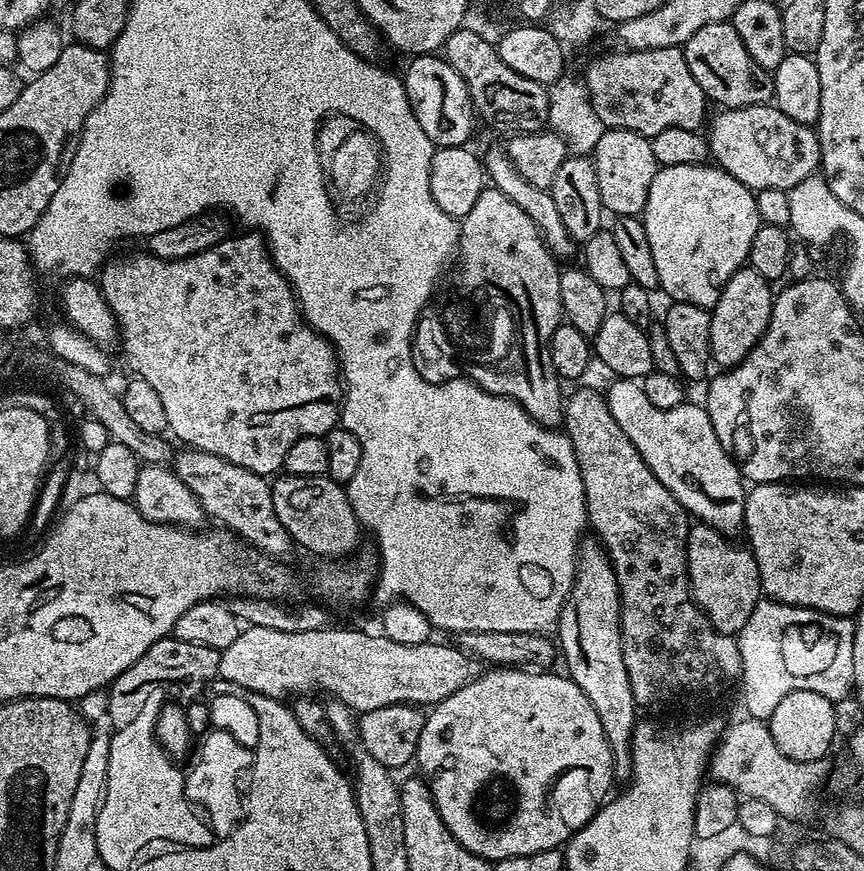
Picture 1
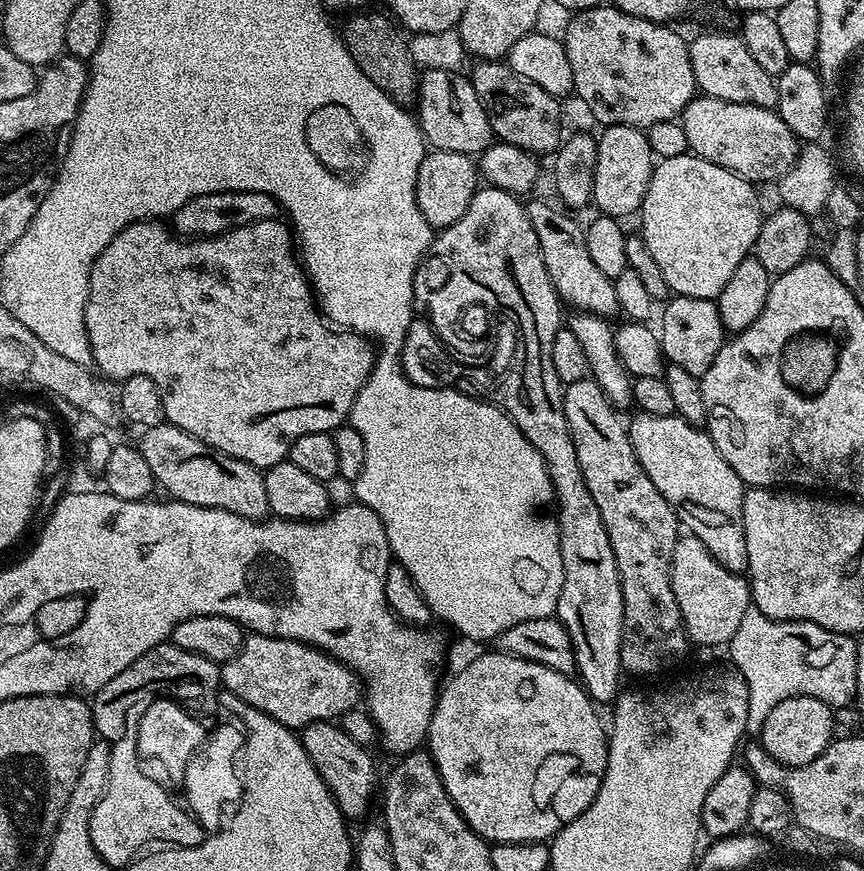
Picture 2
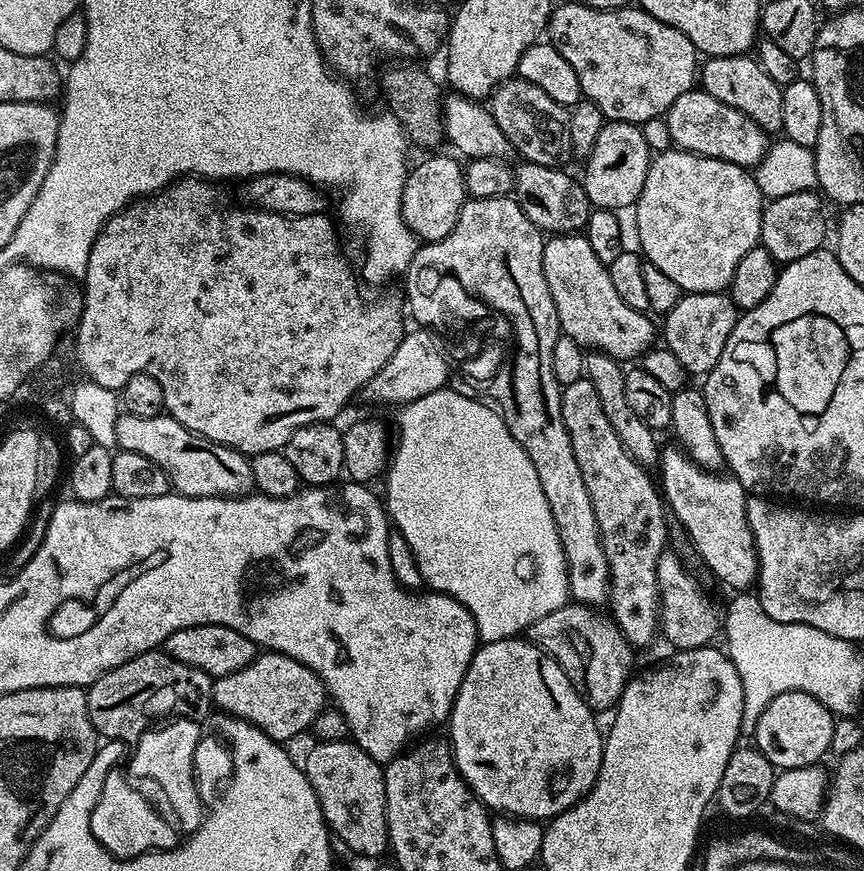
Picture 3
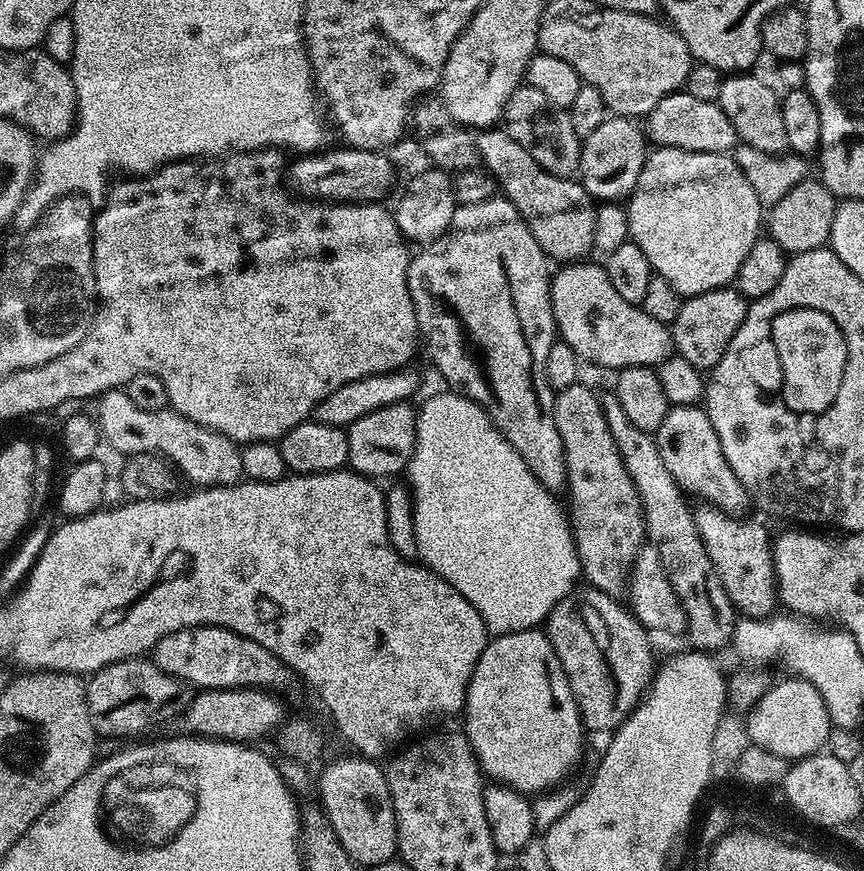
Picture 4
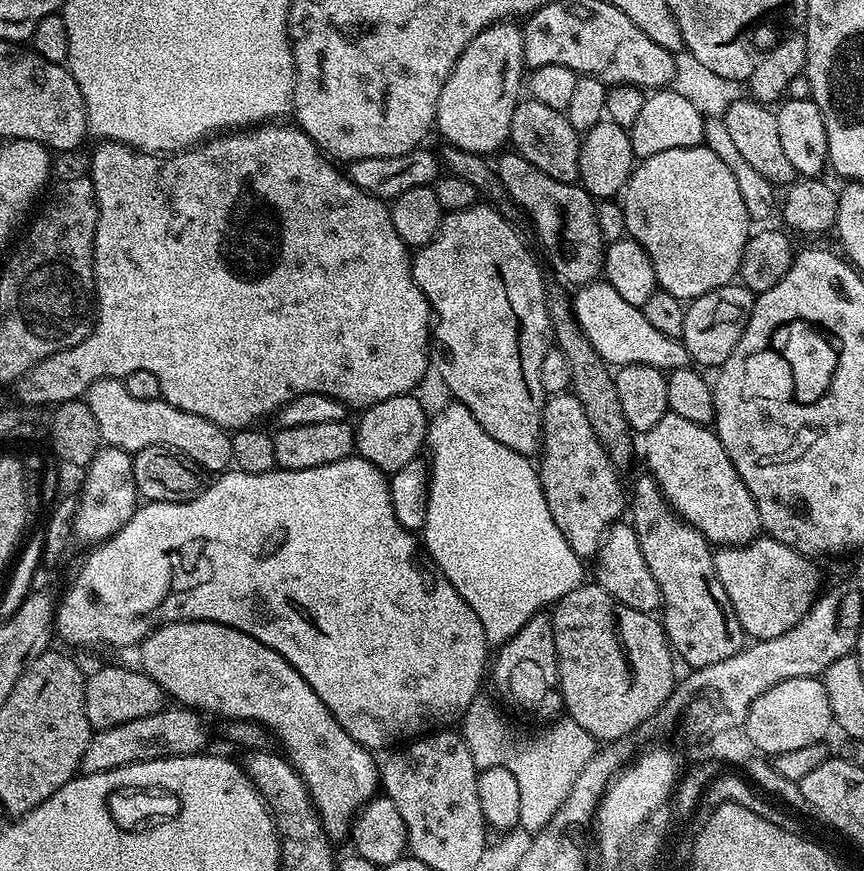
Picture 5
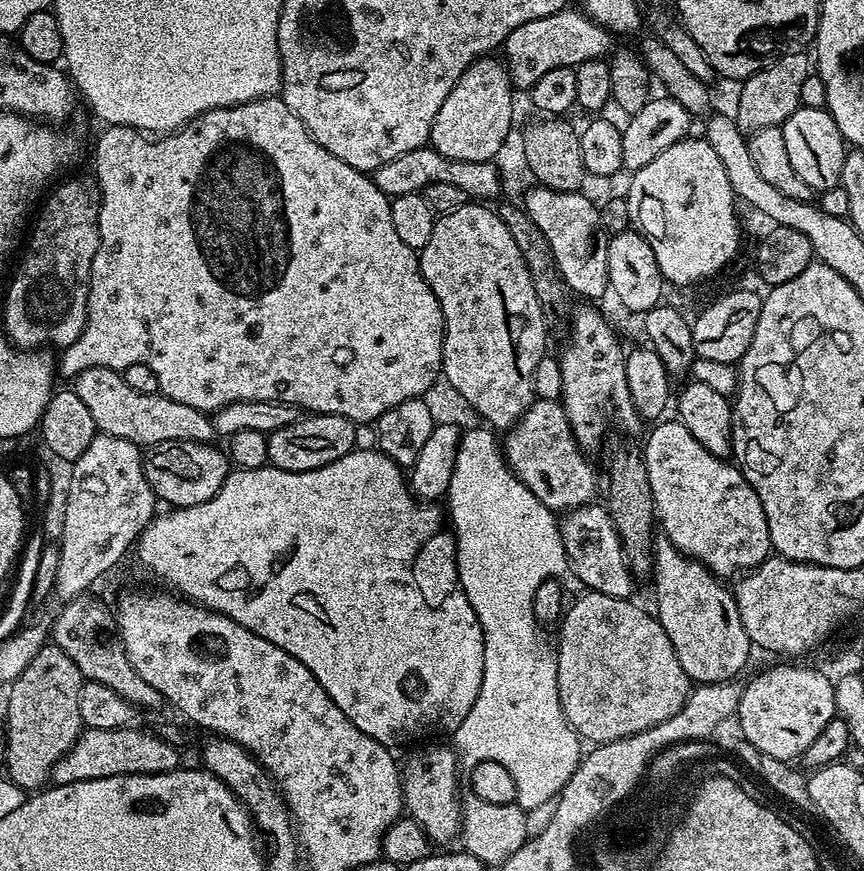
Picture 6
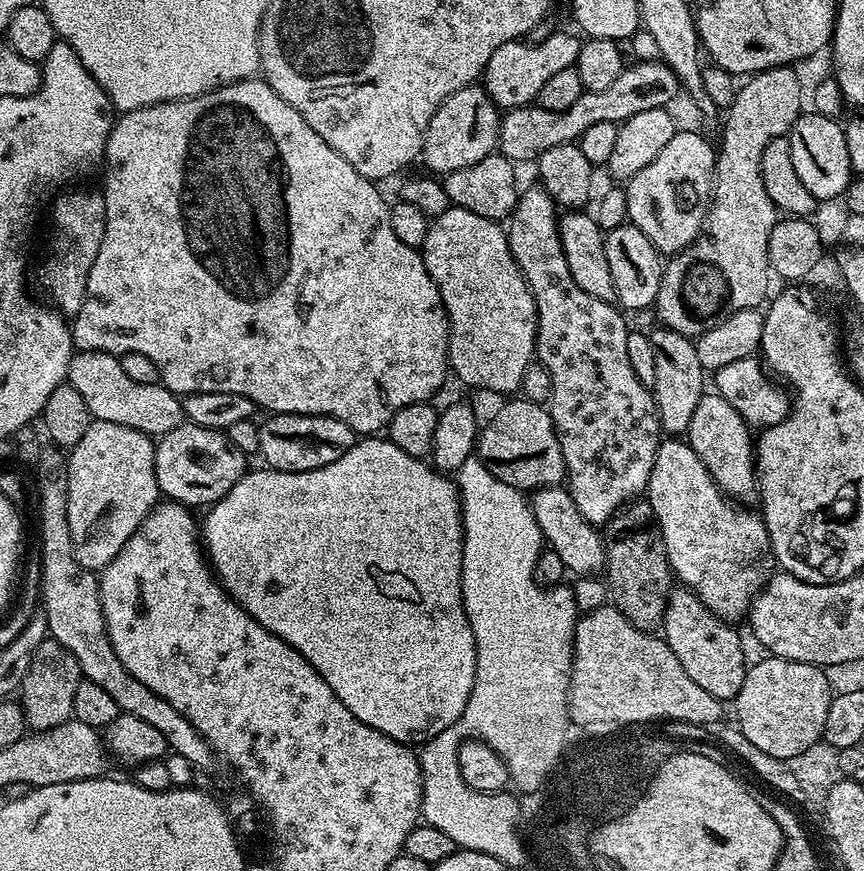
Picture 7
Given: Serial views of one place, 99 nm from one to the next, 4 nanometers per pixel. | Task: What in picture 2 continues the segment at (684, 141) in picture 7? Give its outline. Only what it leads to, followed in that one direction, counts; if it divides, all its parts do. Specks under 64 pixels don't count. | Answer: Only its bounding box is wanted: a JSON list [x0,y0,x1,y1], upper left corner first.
[639,154,762,300]

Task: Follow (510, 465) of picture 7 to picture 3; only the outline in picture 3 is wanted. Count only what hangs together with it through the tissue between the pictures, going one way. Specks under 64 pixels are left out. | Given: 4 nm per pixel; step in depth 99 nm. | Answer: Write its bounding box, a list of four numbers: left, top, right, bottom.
[560,378,668,650]

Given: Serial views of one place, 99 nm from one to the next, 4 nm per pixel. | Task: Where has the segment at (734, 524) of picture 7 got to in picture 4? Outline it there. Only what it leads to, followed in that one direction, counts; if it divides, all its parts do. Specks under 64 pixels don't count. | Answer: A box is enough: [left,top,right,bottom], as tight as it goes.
[654,404,749,514]

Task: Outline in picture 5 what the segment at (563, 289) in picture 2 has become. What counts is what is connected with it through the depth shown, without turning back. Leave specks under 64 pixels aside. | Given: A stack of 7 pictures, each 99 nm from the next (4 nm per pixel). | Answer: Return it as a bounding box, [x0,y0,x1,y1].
[572,282,690,374]

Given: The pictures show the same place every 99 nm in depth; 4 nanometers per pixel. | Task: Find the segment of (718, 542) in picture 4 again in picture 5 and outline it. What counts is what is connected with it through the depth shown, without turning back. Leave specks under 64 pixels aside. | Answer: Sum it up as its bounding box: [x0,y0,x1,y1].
[712,534,820,641]

